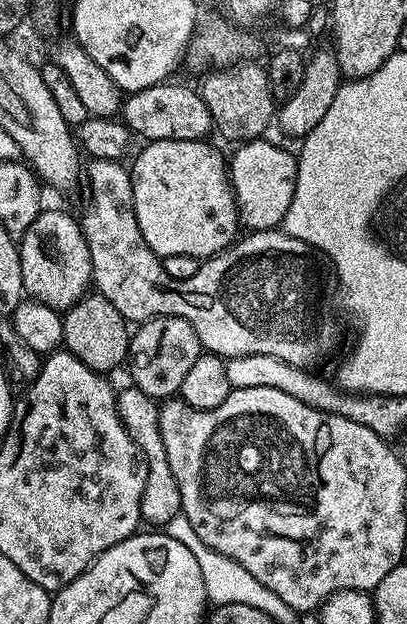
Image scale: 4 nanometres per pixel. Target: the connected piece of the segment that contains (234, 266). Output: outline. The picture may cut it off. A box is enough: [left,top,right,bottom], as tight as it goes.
[79,158,332,368]

